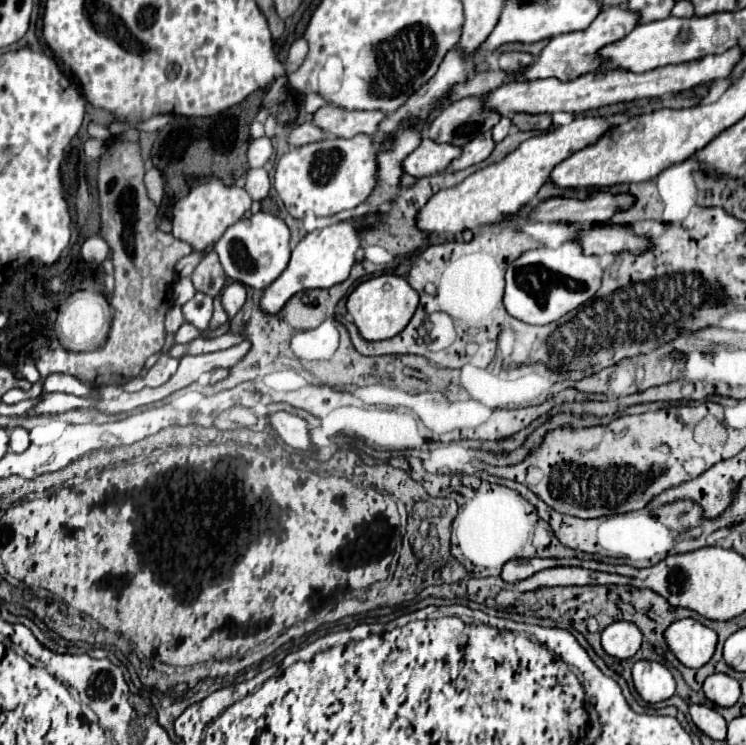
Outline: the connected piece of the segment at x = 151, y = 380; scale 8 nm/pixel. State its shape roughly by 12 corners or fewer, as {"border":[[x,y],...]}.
{"border":[[160,355],[144,377],[148,387],[164,385],[176,373],[178,359]]}

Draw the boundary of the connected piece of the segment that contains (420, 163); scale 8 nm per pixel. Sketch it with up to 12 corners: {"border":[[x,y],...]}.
{"border":[[428,137],[402,161],[412,177],[444,171],[458,147]]}

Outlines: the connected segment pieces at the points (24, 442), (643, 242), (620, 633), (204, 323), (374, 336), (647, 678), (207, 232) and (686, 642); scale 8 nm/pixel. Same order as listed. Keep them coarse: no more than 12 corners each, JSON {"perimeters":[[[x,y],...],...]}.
{"perimeters":[[[10,429],[10,451],[22,453],[30,445],[28,431]],[[578,227],[586,255],[644,255],[650,237],[618,227]],[[630,621],[604,629],[602,647],[616,659],[636,655],[642,631]],[[196,293],[184,303],[188,323],[206,331],[212,317],[212,297]],[[398,275],[360,283],[348,313],[366,341],[398,335],[418,293]],[[656,661],[632,665],[634,687],[648,703],[674,695],[676,681]],[[200,181],[176,201],[172,235],[214,245],[250,209],[242,187]],[[694,619],[672,623],[664,637],[690,669],[712,659],[718,635]]]}

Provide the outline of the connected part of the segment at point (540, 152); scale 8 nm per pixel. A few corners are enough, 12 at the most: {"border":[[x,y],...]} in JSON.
{"border":[[576,117],[442,189],[428,235],[474,231],[528,205],[550,171],[614,125]]}

